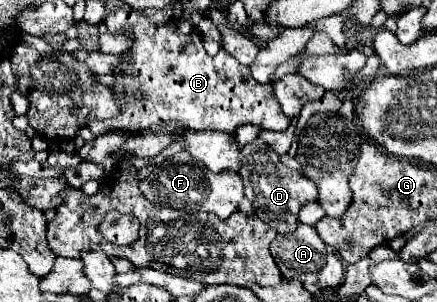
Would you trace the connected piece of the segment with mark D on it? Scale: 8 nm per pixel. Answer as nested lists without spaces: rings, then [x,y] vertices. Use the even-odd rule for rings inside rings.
[[[260,138],[254,142],[246,144],[242,148],[242,166],[240,166],[240,176],[244,182],[246,198],[252,200],[256,208],[256,216],[264,220],[268,226],[272,226],[278,234],[288,234],[294,232],[298,226],[298,212],[302,206],[318,202],[318,190],[312,180],[306,180],[302,174],[288,170],[280,160],[278,154]]]

